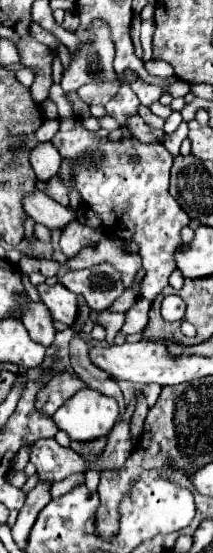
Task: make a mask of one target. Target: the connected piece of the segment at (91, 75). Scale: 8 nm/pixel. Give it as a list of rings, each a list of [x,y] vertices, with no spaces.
[[[94,19],[88,29],[92,41],[80,41],[80,47],[70,53],[70,67],[62,73],[62,89],[76,91],[86,83],[118,81],[120,85],[128,83],[120,79],[112,67],[114,61],[114,43],[110,41],[110,27],[102,19]]]

